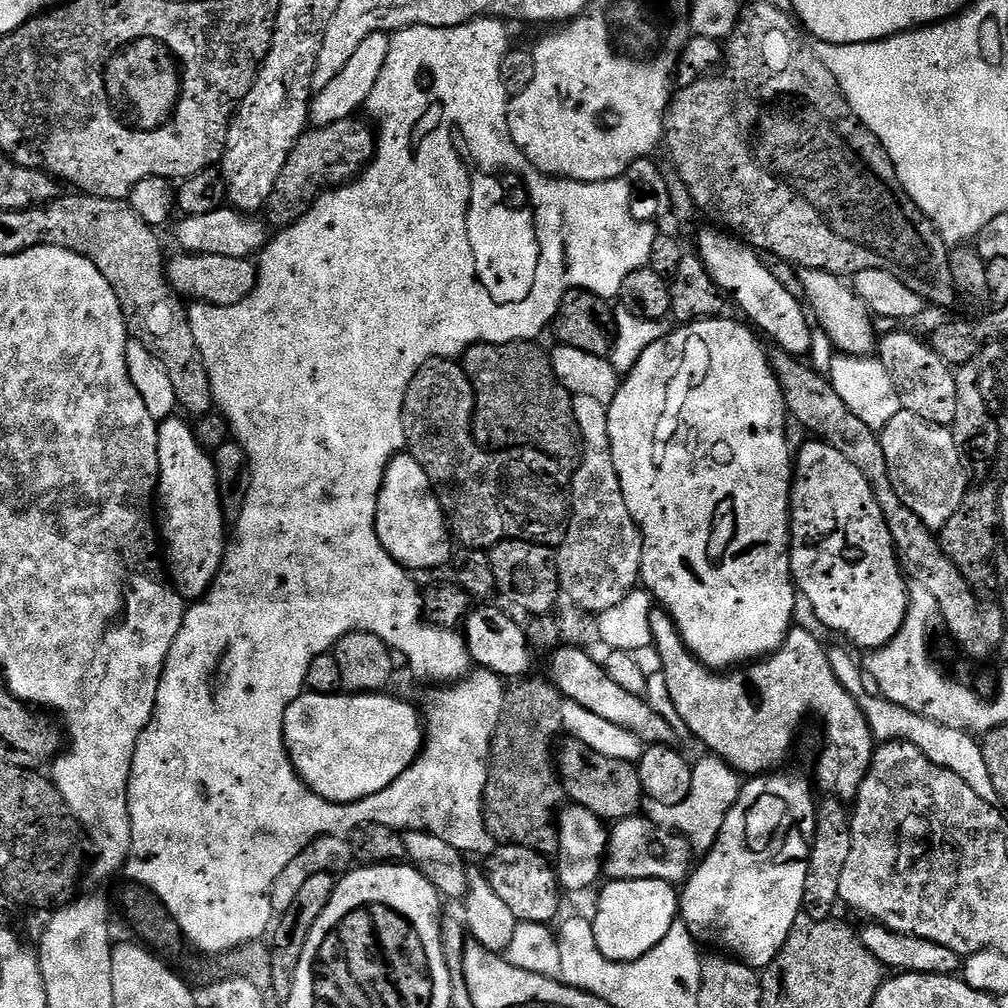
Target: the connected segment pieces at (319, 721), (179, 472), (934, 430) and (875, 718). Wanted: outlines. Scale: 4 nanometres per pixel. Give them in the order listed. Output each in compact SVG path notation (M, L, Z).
M305 691L289 706L284 715L284 744L288 748L288 757L292 760L296 772L304 779L305 786L309 788L311 792L335 804L353 804L359 800L370 798L382 790L386 790L403 772L407 771L408 768L412 767L412 765L420 759L426 739L425 721L422 719L421 713L419 716L406 701L395 700L394 697L388 695L389 694L333 694L331 696L323 696L317 692Z
M181 418L161 420L158 424L158 512L164 515L162 548L166 553L166 571L173 588L185 602L195 602L208 593L224 565L226 539L224 540L224 506L220 502L220 479L216 476L216 461L198 444L193 425Z
M901 410L879 433L879 438L888 459L892 488L898 498L911 512L918 514L928 528L944 528L970 490L968 476L964 473L965 457L957 448L951 431L945 425L931 424L913 412Z
M829 647L828 657L830 666L834 669L834 676L864 711L866 722L877 741L918 746L918 750L922 750L922 754L926 754L926 758L930 758L930 762L958 774L958 778L962 778L962 782L966 782L966 786L970 786L970 790L974 790L974 794L978 794L978 798L991 804L997 803L994 782L990 782L990 770L986 770L986 758L981 741L973 733L954 730L949 724L939 724L930 718L922 718L910 710L903 709L902 706L895 705L894 702L885 700L882 695L877 694L870 687L865 669L861 665L859 668L855 658L844 649Z

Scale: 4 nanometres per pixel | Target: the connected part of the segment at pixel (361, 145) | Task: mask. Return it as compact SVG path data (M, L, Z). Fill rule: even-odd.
M360 118L305 131L278 178L278 186L274 186L274 194L270 194L266 209L267 223L276 230L291 228L311 211L325 193L345 187L357 179L361 171L372 163L372 158L376 155L377 139L377 133L373 129L371 132Z

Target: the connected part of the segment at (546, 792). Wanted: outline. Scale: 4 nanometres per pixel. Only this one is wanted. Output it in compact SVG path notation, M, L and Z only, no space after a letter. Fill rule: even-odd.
M532 679L513 683L516 685L511 685L504 697L504 713L492 739L484 821L501 845L522 846L552 858L560 851L558 813L566 800L564 782L554 759L556 735L561 735L564 726L566 701L552 683Z

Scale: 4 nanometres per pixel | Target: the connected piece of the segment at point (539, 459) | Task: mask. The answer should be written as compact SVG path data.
M437 358L428 360L414 374L410 386L406 390L404 399L404 433L408 439L406 448L413 458L426 470L426 478L430 478L432 488L436 492L436 497L440 500L440 505L444 511L444 519L448 522L451 535L457 545L465 544L463 547L468 550L491 550L503 540L529 540L532 544L542 544L545 546L559 546L564 543L568 536L568 525L570 523L570 488L566 483L566 476L563 476L562 465L556 460L551 460L544 452L539 452L533 448L518 448L507 452L495 450L485 450L472 439L472 414L476 411L476 399L474 390L468 381L468 375L464 373L463 363L452 358Z

